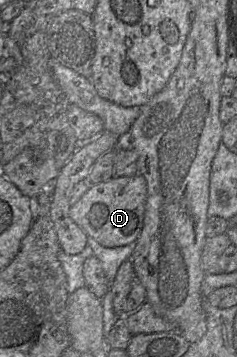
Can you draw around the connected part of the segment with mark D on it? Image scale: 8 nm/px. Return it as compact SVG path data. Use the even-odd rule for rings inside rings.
M137 173L133 176L112 177L90 185L87 192L70 207L70 218L100 245L108 248L135 243L144 221L147 182Z

